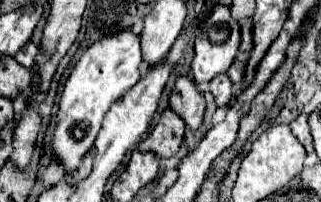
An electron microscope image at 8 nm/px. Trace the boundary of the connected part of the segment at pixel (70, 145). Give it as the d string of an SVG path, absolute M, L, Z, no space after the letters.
M130 29L106 35L104 39L92 43L72 69L70 77L64 83L64 93L60 99L58 127L54 131L52 149L60 163L66 163L70 181L76 183L88 177L92 169L92 145L100 131L102 119L110 105L120 99L136 81L140 79L142 65L142 37Z

